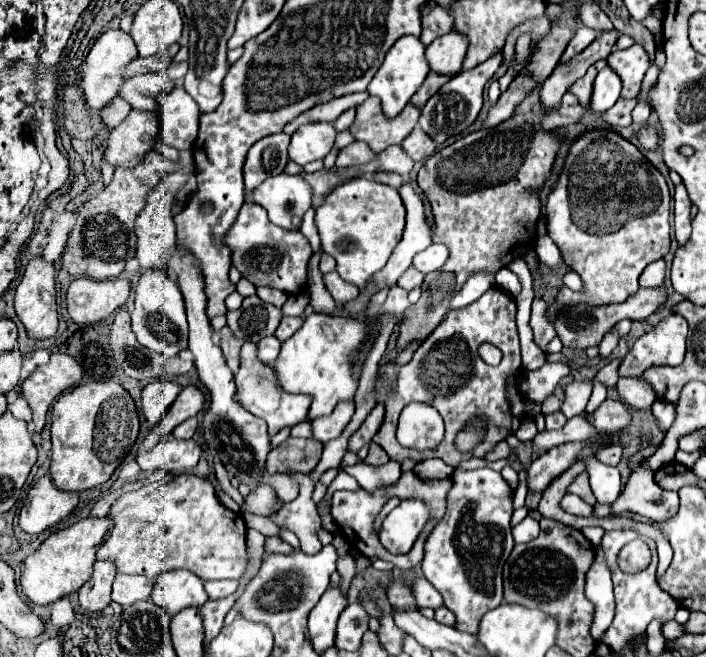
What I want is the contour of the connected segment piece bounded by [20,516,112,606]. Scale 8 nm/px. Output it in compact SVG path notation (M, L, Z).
M88 516L66 530L58 530L50 534L40 548L26 558L24 570L22 570L22 592L26 598L34 604L52 604L64 596L70 596L76 592L90 576L92 576L92 566L96 562L96 550L104 542L108 530L112 528L112 520L108 516L104 518L94 518Z

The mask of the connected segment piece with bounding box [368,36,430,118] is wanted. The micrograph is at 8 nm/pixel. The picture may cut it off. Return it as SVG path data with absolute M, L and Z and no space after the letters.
M404 36L404 38L400 38L388 50L388 56L386 56L384 64L376 72L374 80L370 82L368 92L372 96L378 96L382 100L382 108L384 108L384 114L388 118L394 118L394 116L398 116L402 112L402 108L408 104L408 100L412 98L412 94L420 88L420 84L428 76L430 66L428 66L428 60L424 56L424 50L426 50L426 46L420 42L420 38L416 38L416 36Z

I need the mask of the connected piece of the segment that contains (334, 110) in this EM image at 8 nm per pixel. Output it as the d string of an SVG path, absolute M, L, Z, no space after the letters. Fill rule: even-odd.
M356 92L356 94L348 94L348 96L340 96L334 98L326 104L318 104L314 108L310 108L308 112L300 114L296 120L288 122L284 132L286 134L294 134L302 124L310 124L310 122L334 122L344 110L348 108L356 108L358 104L362 104L370 94L368 92Z

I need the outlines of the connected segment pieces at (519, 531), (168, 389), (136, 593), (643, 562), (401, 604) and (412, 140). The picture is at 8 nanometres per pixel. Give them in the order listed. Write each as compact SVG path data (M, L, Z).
M526 516L518 526L514 526L512 528L512 534L514 534L514 542L530 542L530 540L534 540L536 536L538 536L538 532L540 532L540 526L538 526L538 522L534 520L534 518L530 518L530 516Z
M166 380L146 384L146 388L142 390L142 412L146 420L150 424L156 424L162 418L162 414L172 406L180 390L180 384Z
M118 574L112 588L112 600L126 608L138 600L148 600L152 588L154 588L154 580L148 576Z
M634 540L634 542L628 542L620 550L618 566L628 574L636 574L650 564L650 558L652 558L652 554L650 554L650 548L646 546L646 542Z
M394 580L388 588L388 600L392 604L392 608L396 610L406 610L406 608L416 608L414 602L414 594L410 590L410 586L406 586L402 580Z
M414 128L414 132L402 142L402 148L414 162L418 162L418 160L428 158L436 152L436 142L430 140L426 136L426 132L422 132L420 128Z

